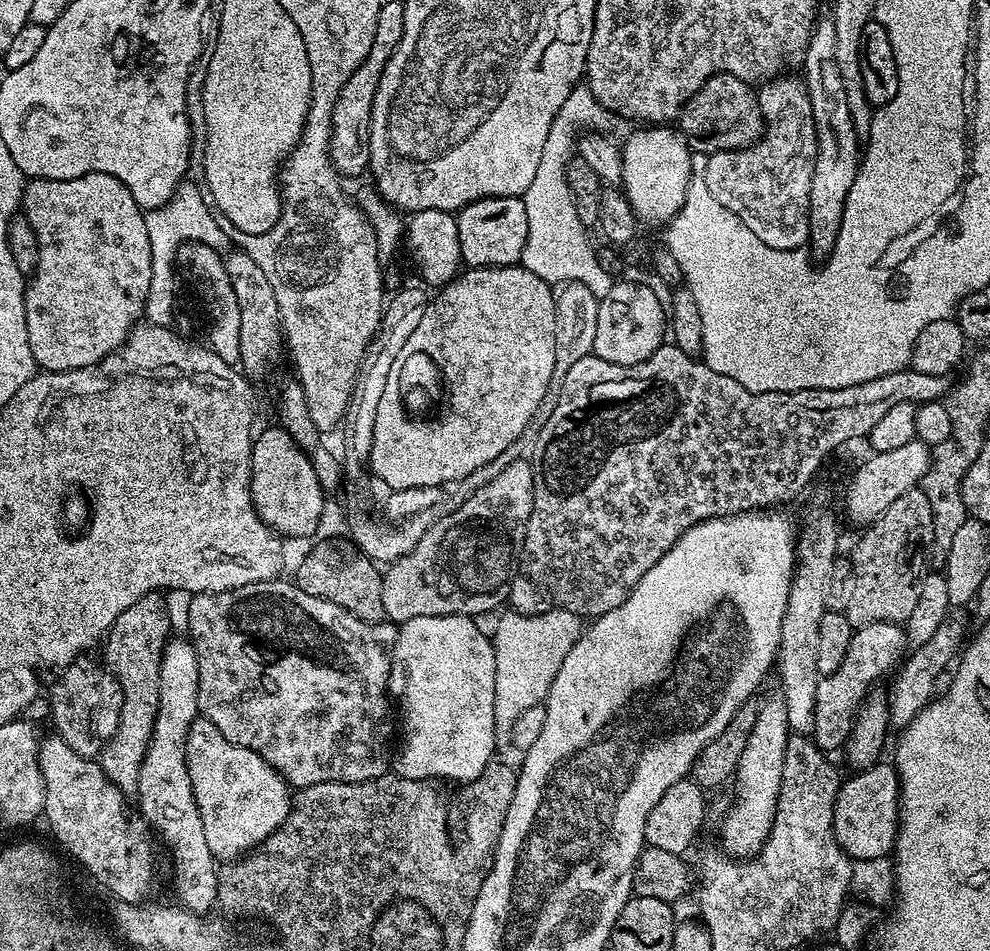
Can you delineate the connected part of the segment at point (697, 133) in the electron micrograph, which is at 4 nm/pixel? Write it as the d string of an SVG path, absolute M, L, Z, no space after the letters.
M725 72L710 76L684 103L678 117L678 131L688 139L689 148L696 154L748 148L763 136L765 127L757 89L749 81Z

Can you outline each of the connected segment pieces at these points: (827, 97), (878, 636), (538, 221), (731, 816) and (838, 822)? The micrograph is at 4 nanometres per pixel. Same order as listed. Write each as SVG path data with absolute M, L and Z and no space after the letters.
M824 18L817 23L808 49L802 57L804 87L808 89L812 117L816 127L816 161L812 164L812 181L808 195L808 240L813 253L832 251L842 222L842 210L850 186L860 169L862 140L854 130L850 118L850 106L846 102L846 86L842 86L842 74L838 74L838 62L834 58L834 22Z
M870 622L859 625L853 631L846 658L842 658L842 666L838 666L834 674L821 676L818 694L814 694L814 726L810 736L821 751L833 754L832 752L839 753L843 749L850 738L850 730L854 726L861 703L879 685L876 683L905 659L909 648L908 633L899 624Z
M577 86L570 94L570 98L562 102L546 134L542 158L538 162L537 172L534 173L534 182L530 182L522 197L526 206L528 229L520 264L526 270L538 274L538 278L542 278L548 284L553 286L581 284L597 298L610 294L614 280L606 274L606 270L602 270L602 266L598 266L596 248L588 245L589 229L578 218L576 200L566 182L566 170L570 161L574 159L578 133L581 130L611 133L612 120L614 121L613 113L597 102L587 86Z
M783 699L768 700L759 705L760 713L754 722L754 730L750 732L750 742L746 744L746 750L742 750L742 758L736 767L734 785L736 793L732 796L732 805L720 824L720 840L724 843L723 851L733 858L751 858L757 856L768 840L770 830L774 826L774 814L780 797L782 786L782 770L786 758L787 740L790 735L788 719L786 718L786 706Z
M877 762L871 768L857 771L841 783L834 802L834 834L844 853L852 860L885 858L896 847L896 832L900 829L900 777L891 763Z

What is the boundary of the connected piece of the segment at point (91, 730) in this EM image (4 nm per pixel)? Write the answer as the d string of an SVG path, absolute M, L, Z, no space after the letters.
M81 658L69 664L67 668L59 673L60 676L52 684L51 717L50 724L53 724L55 735L60 736L78 754L89 758L99 757L100 751L108 744L108 739L118 730L118 718L122 714L122 690L120 683L112 677L111 672L103 663Z

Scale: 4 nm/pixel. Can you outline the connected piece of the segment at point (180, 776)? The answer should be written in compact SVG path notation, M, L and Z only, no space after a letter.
M176 638L169 639L168 645L164 648L162 654L162 662L160 663L160 678L158 680L158 714L154 722L154 734L150 738L150 746L146 750L146 758L142 762L142 774L139 778L138 790L136 792L137 799L140 799L140 812L141 817L146 818L146 823L153 833L158 834L164 839L164 844L168 847L168 852L172 855L172 888L176 891L179 907L187 908L189 912L197 914L211 913L211 908L217 907L218 901L216 895L218 894L218 882L220 881L220 873L218 871L218 861L215 855L210 850L210 846L206 843L206 830L202 826L202 814L198 810L198 802L194 798L194 790L190 786L190 770L186 766L186 738L188 737L188 728L193 722L198 719L200 707L198 706L198 658L196 652L192 649L191 639L184 638L184 640L176 640Z

